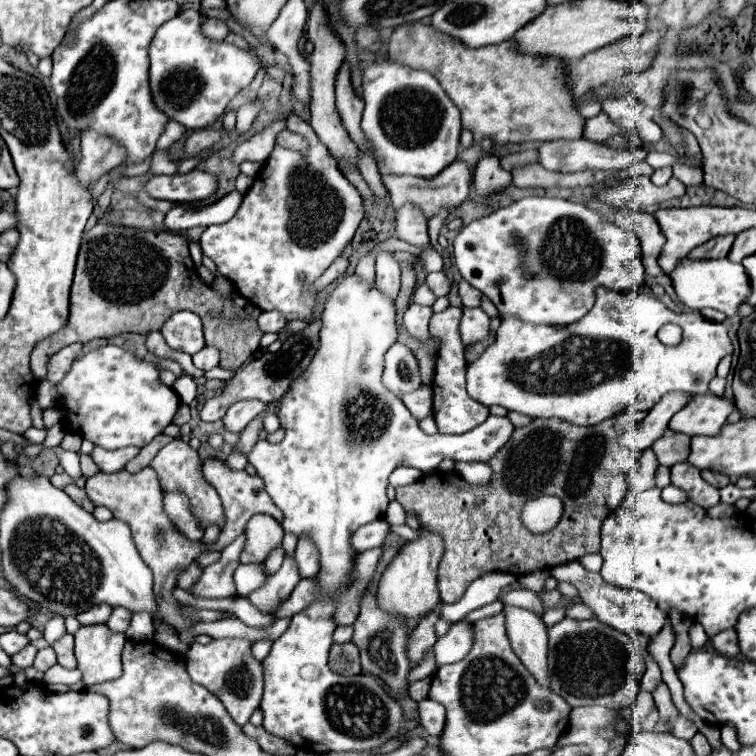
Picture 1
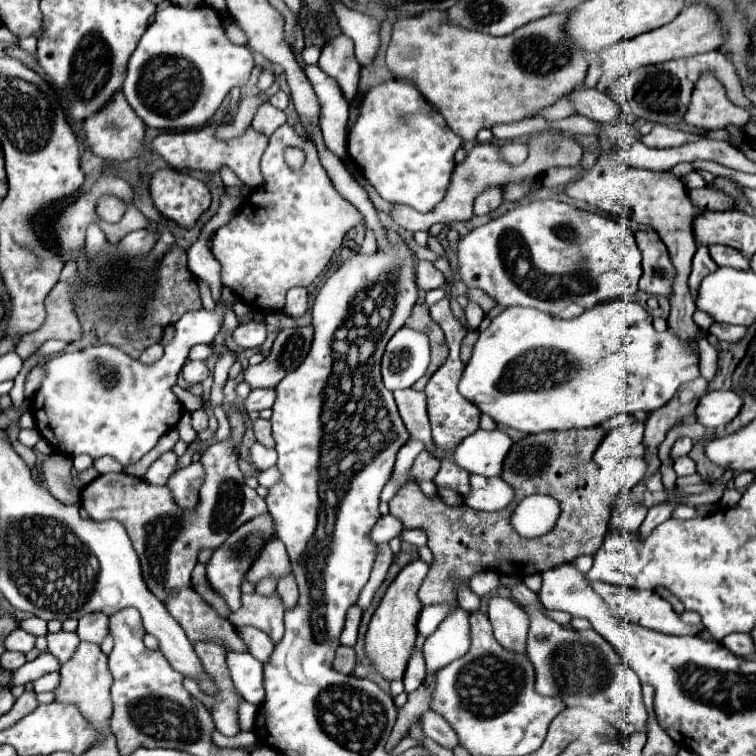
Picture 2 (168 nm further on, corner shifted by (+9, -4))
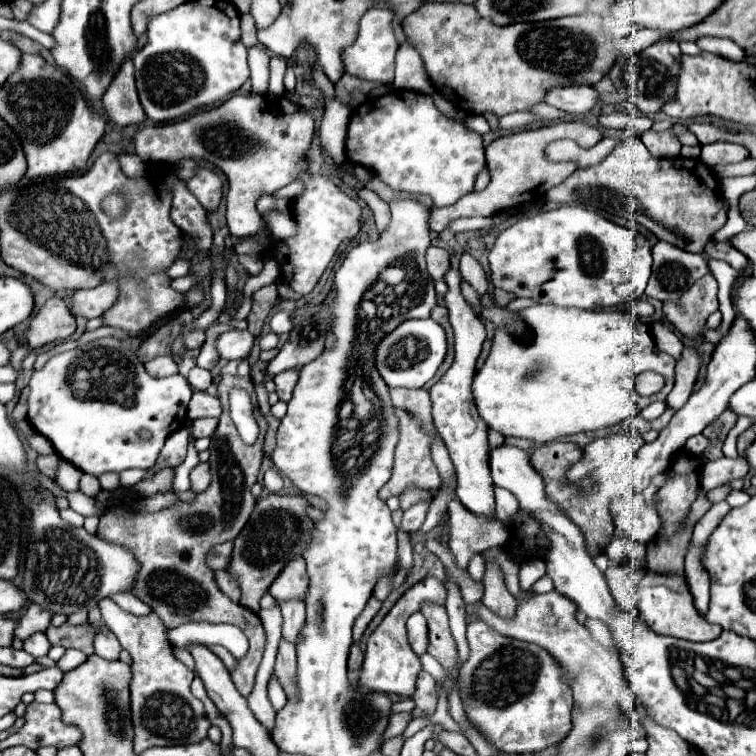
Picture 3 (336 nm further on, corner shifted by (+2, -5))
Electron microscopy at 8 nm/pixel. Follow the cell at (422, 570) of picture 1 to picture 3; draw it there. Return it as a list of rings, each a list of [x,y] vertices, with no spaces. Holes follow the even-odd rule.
[[[426,576],[424,580],[420,580],[412,588],[408,588],[402,594],[402,598],[392,606],[392,610],[384,616],[382,624],[368,638],[366,658],[364,658],[364,666],[360,672],[360,684],[364,688],[384,692],[384,694],[398,694],[398,696],[406,696],[406,698],[410,698],[410,694],[414,692],[414,682],[416,682],[418,672],[422,670],[422,664],[420,664],[420,656],[410,648],[408,634],[406,634],[406,620],[414,612],[420,610],[422,600],[442,604],[446,600],[444,584],[434,576]]]

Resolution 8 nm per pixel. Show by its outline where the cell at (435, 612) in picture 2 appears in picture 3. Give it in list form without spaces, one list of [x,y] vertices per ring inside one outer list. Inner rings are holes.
[[[422,612],[412,614],[406,628],[408,628],[408,640],[410,640],[412,650],[416,654],[424,654],[428,648],[428,622],[424,614]]]

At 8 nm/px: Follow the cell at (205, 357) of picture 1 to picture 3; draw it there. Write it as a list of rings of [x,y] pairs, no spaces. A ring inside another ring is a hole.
[[[194,366],[188,374],[188,382],[194,390],[206,390],[212,384],[212,374],[200,366]]]

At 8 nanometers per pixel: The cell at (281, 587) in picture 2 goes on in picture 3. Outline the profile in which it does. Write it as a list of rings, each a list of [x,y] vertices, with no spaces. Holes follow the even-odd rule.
[[[298,598],[280,602],[282,608],[282,616],[284,616],[284,624],[282,624],[282,636],[290,642],[296,642],[298,630],[304,626],[306,620],[306,612],[304,612],[304,602]]]

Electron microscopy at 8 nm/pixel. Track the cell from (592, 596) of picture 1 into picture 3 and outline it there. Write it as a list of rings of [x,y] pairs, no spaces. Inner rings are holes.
[[[652,572],[646,574],[638,584],[636,608],[640,612],[640,620],[644,624],[648,624],[652,630],[658,630],[658,634],[684,638],[684,640],[692,640],[692,642],[706,642],[706,640],[718,638],[718,634],[722,632],[720,626],[710,624],[706,618],[702,618],[696,612],[696,608],[692,604],[692,596],[686,588],[684,576],[660,576],[660,574],[652,574]]]

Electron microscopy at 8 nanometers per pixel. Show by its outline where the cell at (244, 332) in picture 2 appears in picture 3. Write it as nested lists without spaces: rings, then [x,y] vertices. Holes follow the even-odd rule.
[[[230,330],[218,336],[218,352],[226,360],[242,360],[246,358],[256,344],[256,338],[248,330]]]

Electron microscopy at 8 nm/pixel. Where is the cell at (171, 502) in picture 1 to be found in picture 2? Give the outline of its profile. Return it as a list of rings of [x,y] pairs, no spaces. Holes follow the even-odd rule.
[[[191,463],[189,467],[172,474],[166,486],[181,509],[183,507],[191,509],[199,501],[201,483],[203,483],[203,467],[201,463]]]

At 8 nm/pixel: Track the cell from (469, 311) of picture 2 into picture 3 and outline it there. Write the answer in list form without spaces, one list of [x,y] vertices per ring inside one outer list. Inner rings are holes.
[[[462,254],[460,258],[460,274],[466,282],[472,284],[472,288],[476,290],[476,294],[482,298],[488,290],[488,280],[486,280],[486,274],[482,270],[482,266],[470,256],[470,254]]]

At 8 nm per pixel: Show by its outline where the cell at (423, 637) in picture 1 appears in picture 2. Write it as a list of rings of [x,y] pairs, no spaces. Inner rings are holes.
[[[415,649],[415,653],[413,653],[411,659],[409,659],[405,677],[403,677],[405,693],[411,693],[411,691],[415,691],[419,685],[423,685],[423,681],[425,681],[425,671],[427,671],[427,669],[425,669],[425,657],[421,655],[421,651]]]

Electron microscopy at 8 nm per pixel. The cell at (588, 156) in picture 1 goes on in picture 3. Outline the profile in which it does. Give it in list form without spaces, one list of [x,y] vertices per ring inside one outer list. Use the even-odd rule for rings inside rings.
[[[712,142],[702,146],[702,160],[712,166],[712,164],[734,164],[742,162],[750,156],[748,148],[740,144],[730,144],[730,142]]]

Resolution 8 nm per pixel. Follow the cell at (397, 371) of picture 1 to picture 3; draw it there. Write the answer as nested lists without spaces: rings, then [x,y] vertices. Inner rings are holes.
[[[432,318],[410,320],[402,322],[398,330],[394,330],[382,340],[382,346],[378,346],[376,354],[376,366],[390,388],[396,386],[422,388],[436,374],[444,356],[446,356],[446,334],[442,326],[436,324]]]

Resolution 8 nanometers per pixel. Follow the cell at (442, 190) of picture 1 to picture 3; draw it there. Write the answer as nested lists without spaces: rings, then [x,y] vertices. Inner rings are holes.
[[[572,120],[572,122],[550,124],[550,126],[544,126],[538,130],[524,130],[524,132],[518,132],[512,136],[502,136],[502,138],[494,140],[490,146],[486,146],[486,164],[488,164],[488,172],[490,172],[488,186],[480,192],[472,190],[470,194],[462,196],[452,206],[430,210],[430,218],[428,218],[430,230],[442,232],[446,228],[446,224],[454,218],[492,216],[492,214],[512,208],[520,202],[538,200],[548,188],[564,182],[568,178],[568,174],[572,174],[576,170],[576,164],[574,162],[558,162],[556,164],[556,162],[548,162],[544,158],[546,144],[552,140],[558,140],[558,138],[572,138],[582,148],[592,148],[594,144],[598,144],[602,140],[602,134],[596,128],[592,128],[580,120]]]

